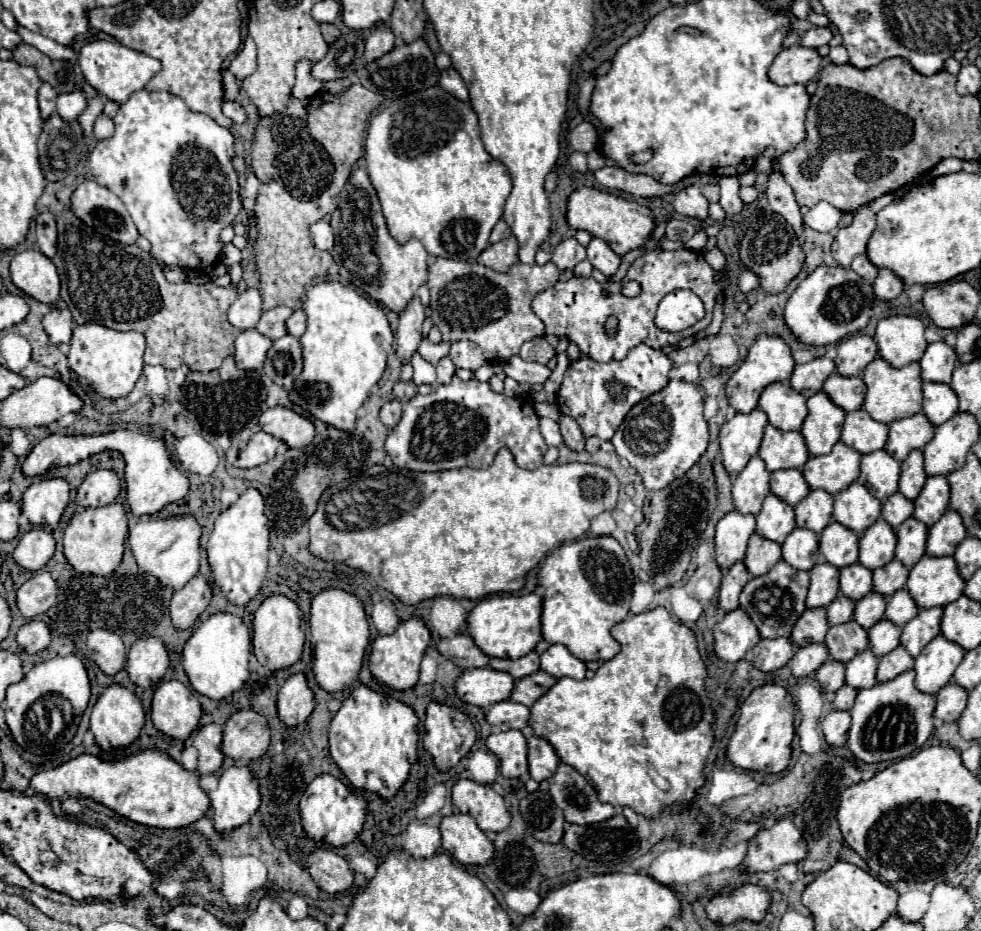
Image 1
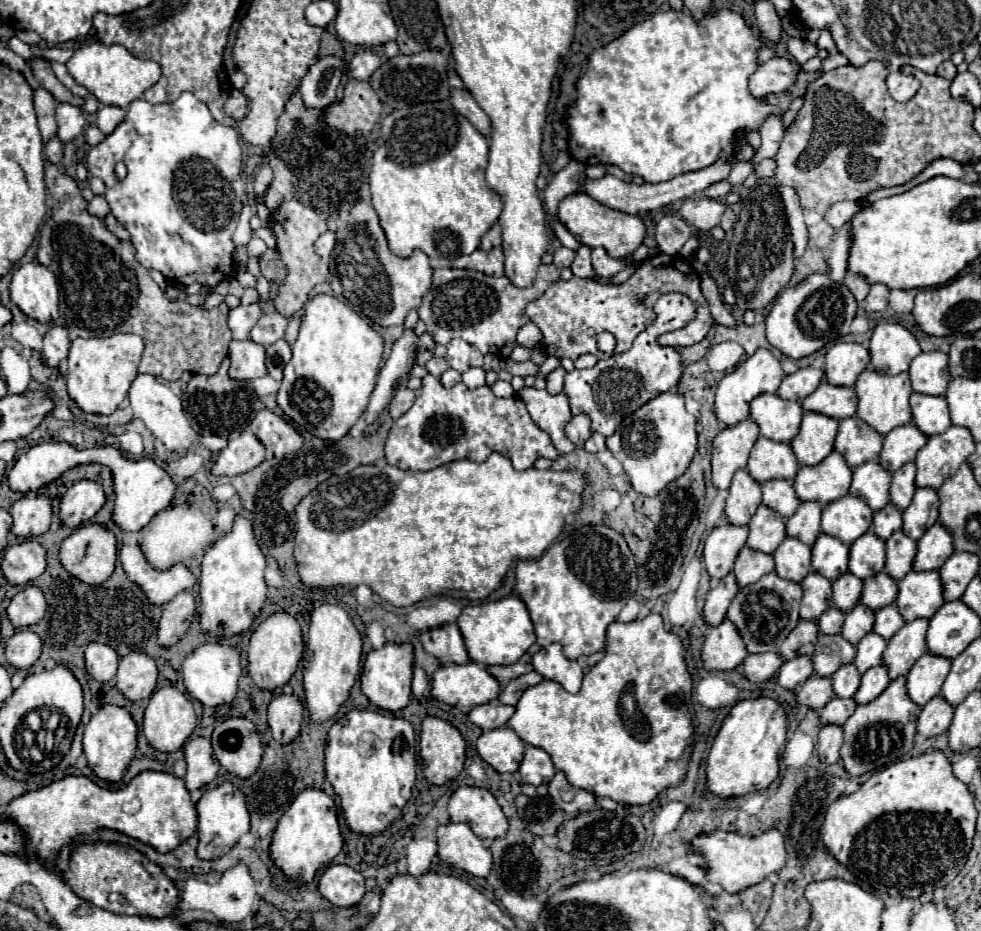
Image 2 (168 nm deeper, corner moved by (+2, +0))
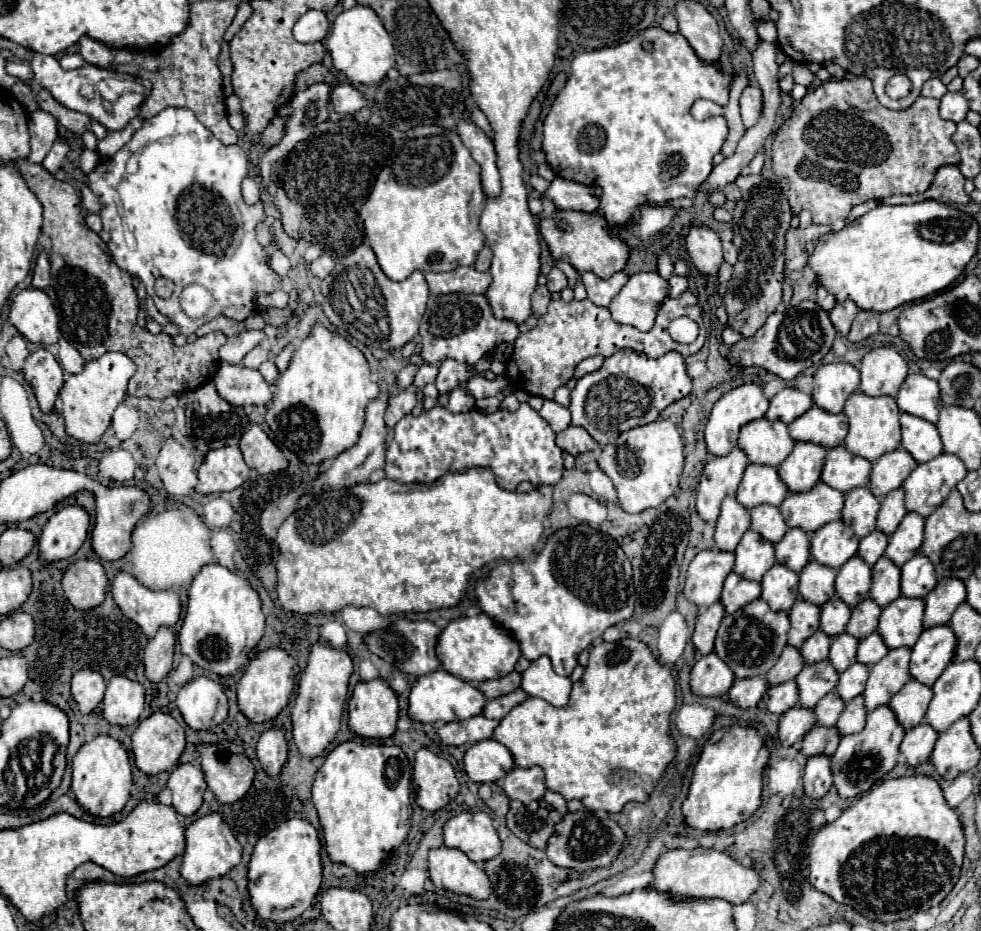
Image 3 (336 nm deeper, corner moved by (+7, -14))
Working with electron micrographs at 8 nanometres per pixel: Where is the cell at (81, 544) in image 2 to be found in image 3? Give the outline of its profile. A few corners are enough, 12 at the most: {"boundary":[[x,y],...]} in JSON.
{"boundary":[[95,558],[63,572],[63,592],[81,610],[99,606],[109,580]]}

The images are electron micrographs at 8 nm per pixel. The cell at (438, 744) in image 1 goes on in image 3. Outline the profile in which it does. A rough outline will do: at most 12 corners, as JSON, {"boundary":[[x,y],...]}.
{"boundary":[[429,748],[415,754],[415,802],[441,810],[459,794],[451,762]]}

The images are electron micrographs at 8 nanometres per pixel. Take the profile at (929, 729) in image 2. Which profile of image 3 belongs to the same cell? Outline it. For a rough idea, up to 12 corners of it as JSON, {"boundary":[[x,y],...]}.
{"boundary":[[925,722],[901,742],[907,764],[919,766],[933,752],[939,732]]}

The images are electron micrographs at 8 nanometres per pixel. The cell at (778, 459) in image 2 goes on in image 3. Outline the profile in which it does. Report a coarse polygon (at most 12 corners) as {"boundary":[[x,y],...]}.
{"boundary":[[749,464],[737,490],[745,508],[779,506],[789,488],[777,468]]}

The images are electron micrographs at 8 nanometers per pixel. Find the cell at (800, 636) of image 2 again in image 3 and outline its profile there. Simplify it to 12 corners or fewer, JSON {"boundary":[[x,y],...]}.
{"boundary":[[787,646],[767,672],[767,684],[789,682],[805,660],[799,648]]}

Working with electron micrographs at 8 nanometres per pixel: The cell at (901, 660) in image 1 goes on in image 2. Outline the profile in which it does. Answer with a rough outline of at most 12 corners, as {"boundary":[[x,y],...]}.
{"boundary":[[886,666],[870,668],[854,694],[856,704],[880,696],[890,678]]}

